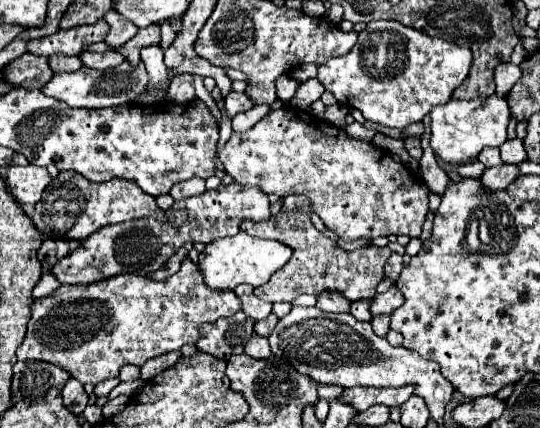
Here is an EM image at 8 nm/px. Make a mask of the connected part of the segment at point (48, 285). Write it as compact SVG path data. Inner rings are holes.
M44 266L44 274L40 276L42 280L34 286L34 298L44 298L48 294L52 294L56 288L60 288L60 282L56 280L56 276L52 276L52 266Z

